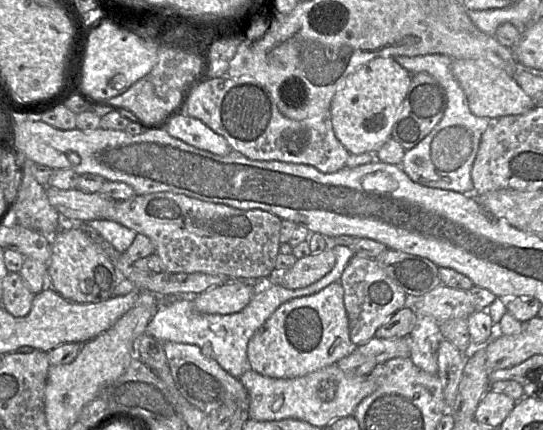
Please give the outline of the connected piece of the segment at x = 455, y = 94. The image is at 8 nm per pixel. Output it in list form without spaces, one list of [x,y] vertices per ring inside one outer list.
[[[428,54],[393,58],[410,73],[425,72],[431,75],[442,85],[447,94],[447,107],[442,119],[415,147],[406,150],[400,167],[414,182],[423,186],[472,195],[474,185],[471,179],[471,168],[481,136],[490,119],[476,116],[469,109],[466,96],[452,73],[451,57]]]

